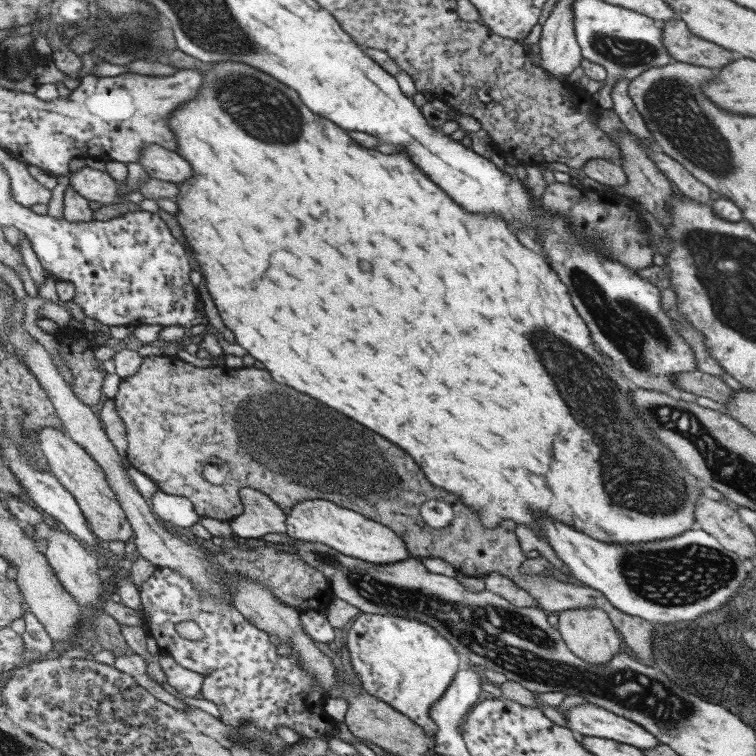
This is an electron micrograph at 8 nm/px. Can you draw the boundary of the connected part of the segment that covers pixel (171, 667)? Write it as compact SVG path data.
M162 652L158 655L158 659L159 667L163 669L163 675L165 675L165 682L171 688L175 688L179 694L183 694L187 698L198 697L201 688L201 675L179 666L171 656Z

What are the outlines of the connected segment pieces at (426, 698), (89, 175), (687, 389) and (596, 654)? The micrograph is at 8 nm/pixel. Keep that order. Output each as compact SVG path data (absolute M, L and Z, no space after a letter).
M359 612L347 631L346 647L351 670L361 688L403 714L427 736L435 736L438 729L429 717L429 708L441 698L459 670L457 653L451 644L417 620Z
M89 167L79 168L76 172L68 173L68 184L83 198L94 200L101 205L117 203L119 201L130 201L139 203L143 195L138 192L129 192L119 196L117 194L118 183L114 181L105 171L91 169Z
M698 370L691 373L680 373L676 377L676 383L677 387L681 387L682 392L685 392L688 398L705 396L705 398L711 398L713 402L722 405L733 394L733 389L727 386L723 380Z
M571 608L558 612L556 628L565 646L588 665L603 666L619 652L620 636L601 608Z

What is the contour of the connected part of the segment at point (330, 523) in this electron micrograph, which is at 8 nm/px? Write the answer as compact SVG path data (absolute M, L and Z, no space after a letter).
M303 500L293 504L286 516L286 534L289 538L325 544L339 554L371 564L393 564L410 557L403 540L390 528L328 500Z

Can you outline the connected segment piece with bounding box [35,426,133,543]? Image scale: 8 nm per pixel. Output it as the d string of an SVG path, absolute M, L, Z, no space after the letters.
M53 426L37 430L35 440L47 461L48 472L75 499L84 520L89 524L89 528L96 538L107 542L111 540L121 540L126 543L131 541L133 536L131 525L127 522L121 505L117 503L118 499L113 493L113 489L109 487L105 473L95 460L85 452L84 448L75 444L64 430L53 428Z

